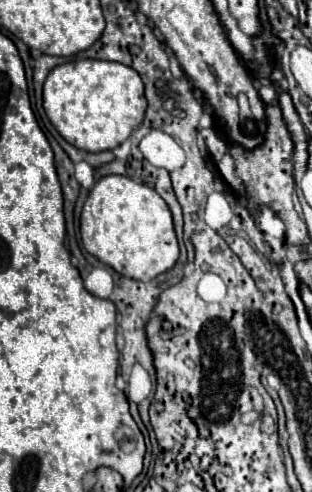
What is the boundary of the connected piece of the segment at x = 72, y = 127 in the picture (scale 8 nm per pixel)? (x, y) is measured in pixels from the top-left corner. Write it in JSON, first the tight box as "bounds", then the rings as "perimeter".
{"bounds":[44,58,146,152],"perimeter":[[[84,58],[56,66],[44,82],[44,110],[60,136],[86,152],[120,146],[144,120],[146,98],[140,74],[118,62]]]}

